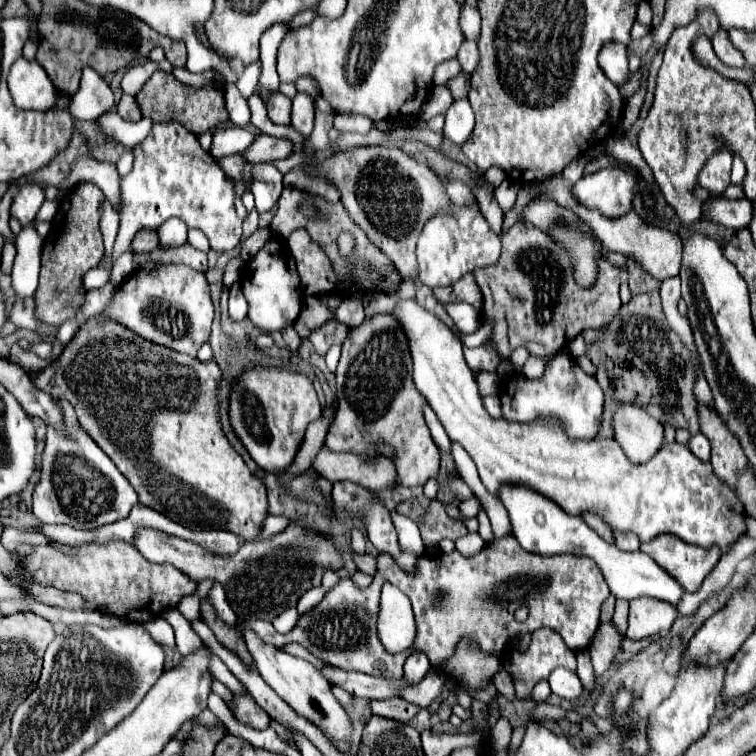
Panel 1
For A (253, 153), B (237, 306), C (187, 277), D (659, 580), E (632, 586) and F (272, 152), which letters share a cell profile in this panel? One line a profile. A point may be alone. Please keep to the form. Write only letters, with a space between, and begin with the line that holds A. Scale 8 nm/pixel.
A F
B
C
D E

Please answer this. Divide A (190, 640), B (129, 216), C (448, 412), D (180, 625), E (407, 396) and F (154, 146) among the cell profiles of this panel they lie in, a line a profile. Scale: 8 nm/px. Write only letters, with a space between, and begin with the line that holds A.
A D
B F
C
E

